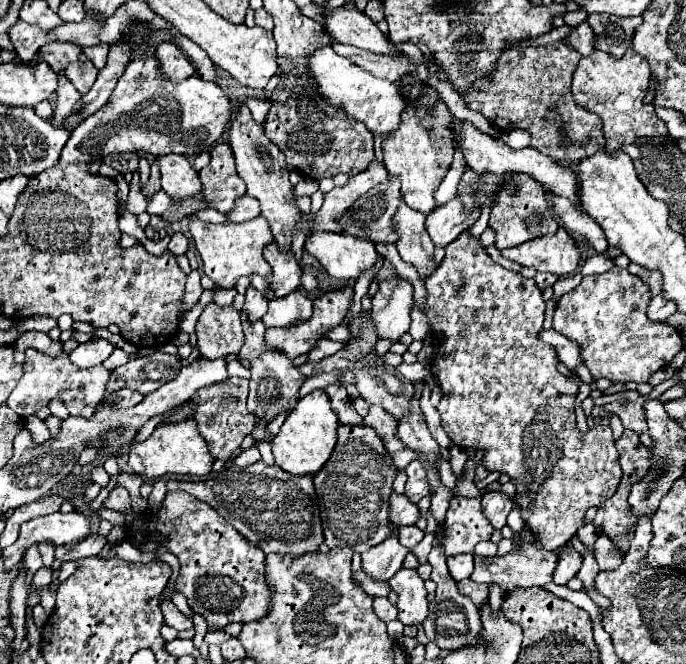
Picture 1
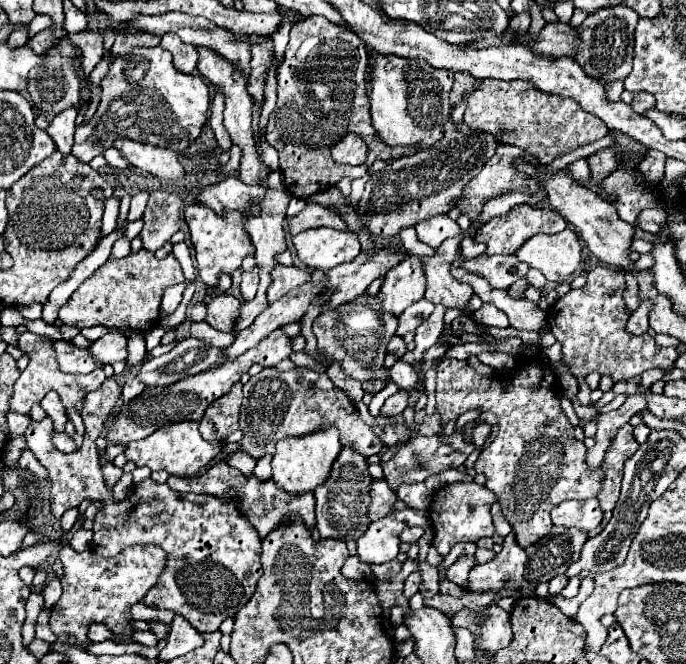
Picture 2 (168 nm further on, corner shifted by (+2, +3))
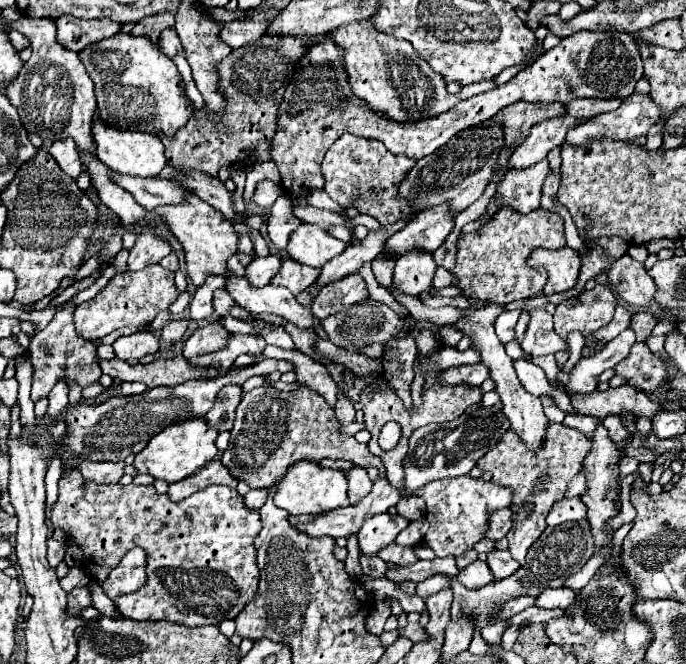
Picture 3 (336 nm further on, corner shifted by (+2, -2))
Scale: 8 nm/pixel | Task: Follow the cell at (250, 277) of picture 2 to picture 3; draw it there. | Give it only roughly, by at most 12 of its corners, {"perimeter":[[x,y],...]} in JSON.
{"perimeter":[[276,254],[254,258],[246,266],[250,284],[266,286],[278,274],[282,258]]}

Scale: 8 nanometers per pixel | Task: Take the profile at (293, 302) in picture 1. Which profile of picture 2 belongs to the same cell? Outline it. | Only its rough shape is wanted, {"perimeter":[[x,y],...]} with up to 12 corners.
{"perimeter":[[278,265],[268,303],[282,299],[288,291],[310,281],[298,267]]}

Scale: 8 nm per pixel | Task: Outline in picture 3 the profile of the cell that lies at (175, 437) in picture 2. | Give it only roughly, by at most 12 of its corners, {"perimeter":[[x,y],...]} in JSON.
{"perimeter":[[204,418],[164,428],[136,454],[140,474],[180,482],[214,460]]}

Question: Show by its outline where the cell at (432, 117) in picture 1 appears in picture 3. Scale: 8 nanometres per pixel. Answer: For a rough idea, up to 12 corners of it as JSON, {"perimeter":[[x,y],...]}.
{"perimeter":[[370,20],[326,36],[356,96],[390,120],[432,118],[497,86],[442,76]]}

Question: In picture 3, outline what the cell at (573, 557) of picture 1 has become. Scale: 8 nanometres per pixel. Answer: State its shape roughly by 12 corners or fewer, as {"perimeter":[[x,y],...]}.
{"perimeter":[[546,590],[536,596],[538,608],[568,608],[574,590]]}

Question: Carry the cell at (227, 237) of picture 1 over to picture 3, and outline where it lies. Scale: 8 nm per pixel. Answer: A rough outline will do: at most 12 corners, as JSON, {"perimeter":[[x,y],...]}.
{"perimeter":[[190,196],[154,212],[182,244],[186,276],[226,272],[238,234]]}

